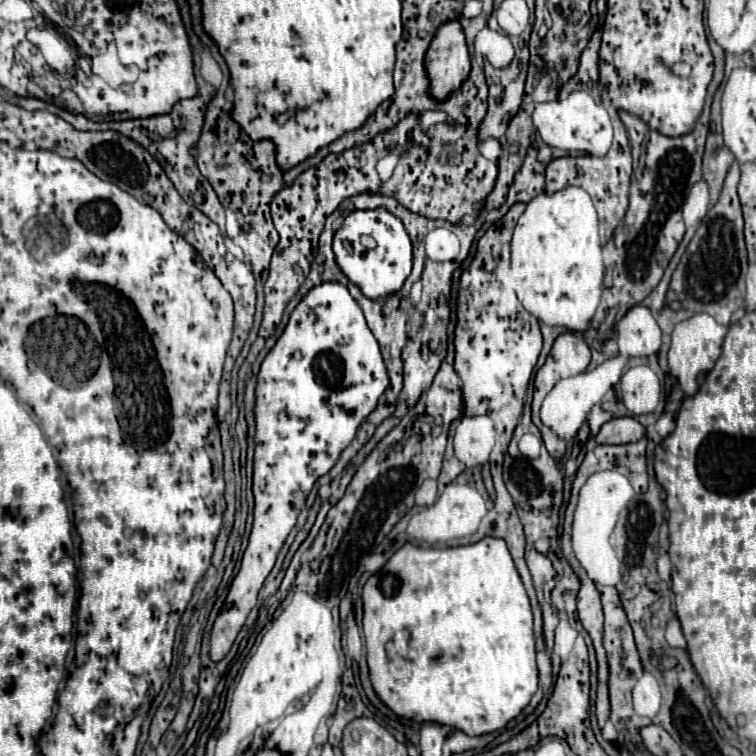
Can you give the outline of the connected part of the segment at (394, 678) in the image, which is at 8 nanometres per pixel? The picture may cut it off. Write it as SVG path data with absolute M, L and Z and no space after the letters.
M486 537L474 545L464 547L448 547L448 549L432 549L432 547L416 547L406 543L400 551L396 551L388 563L374 573L362 591L364 601L364 641L366 643L366 659L369 677L376 695L400 717L412 719L416 723L440 723L452 729L464 731L466 735L484 735L496 729L502 729L510 719L520 715L520 711L530 703L530 697L538 687L538 669L536 669L536 649L534 649L534 633L532 633L532 611L526 589L520 581L520 575L514 567L510 551L502 539Z

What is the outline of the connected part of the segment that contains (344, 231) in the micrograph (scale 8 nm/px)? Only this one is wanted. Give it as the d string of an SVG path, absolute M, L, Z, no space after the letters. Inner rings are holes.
M368 209L368 211L352 211L344 219L344 227L334 233L334 255L336 263L344 271L344 275L360 287L360 291L368 299L386 297L402 287L412 269L412 243L406 235L402 221L390 211L384 209ZM370 235L376 241L376 249L368 251L362 247L360 237Z

